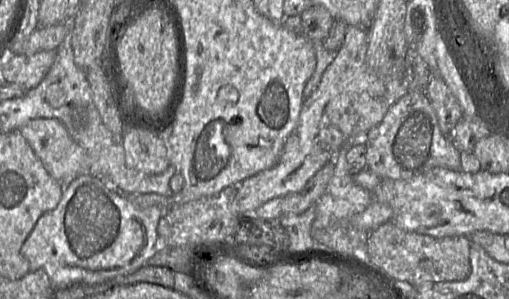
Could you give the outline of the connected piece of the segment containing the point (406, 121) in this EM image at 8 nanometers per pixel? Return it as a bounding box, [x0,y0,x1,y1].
[364,91,462,180]

